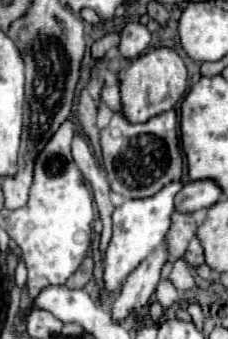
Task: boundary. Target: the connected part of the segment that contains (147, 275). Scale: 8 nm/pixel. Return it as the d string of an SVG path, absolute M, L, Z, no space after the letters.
M161 244L129 274L129 278L125 280L125 284L121 286L119 294L113 300L111 306L113 322L129 318L133 312L139 312L149 302L149 298L155 294L161 268L167 258L169 258L167 248L165 244Z

